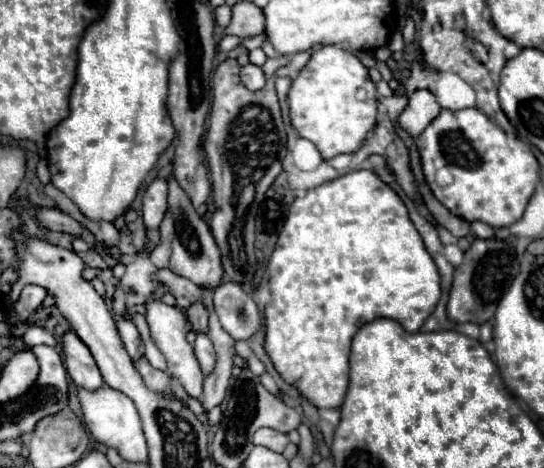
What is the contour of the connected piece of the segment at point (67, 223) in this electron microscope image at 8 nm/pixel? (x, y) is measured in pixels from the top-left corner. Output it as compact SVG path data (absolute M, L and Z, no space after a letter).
M41 207L41 209L37 209L37 219L39 219L39 223L41 223L45 229L49 229L49 231L81 233L85 241L91 241L91 243L95 243L95 247L99 247L97 241L93 239L93 235L91 235L87 229L83 229L73 217L69 217L67 213L63 213L63 211L59 211L59 209Z

